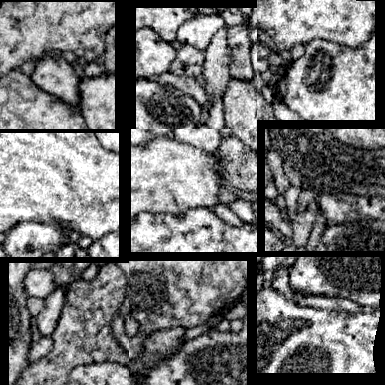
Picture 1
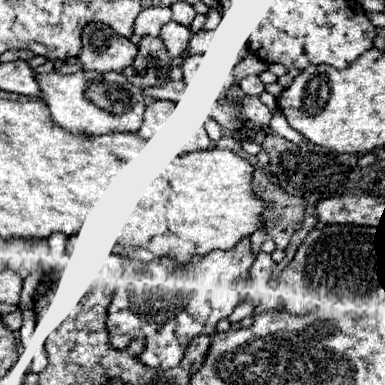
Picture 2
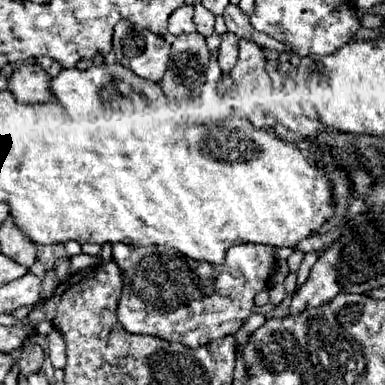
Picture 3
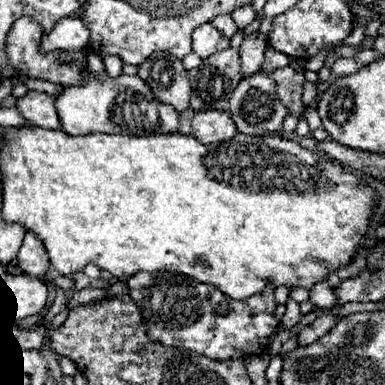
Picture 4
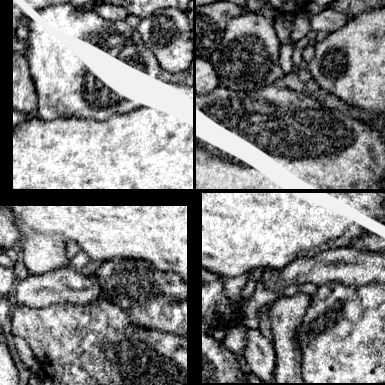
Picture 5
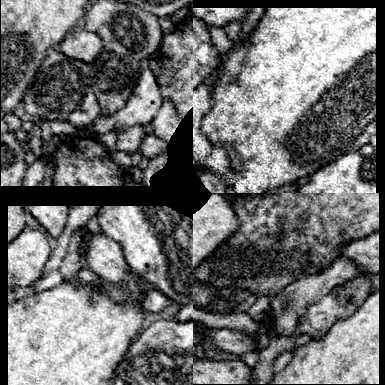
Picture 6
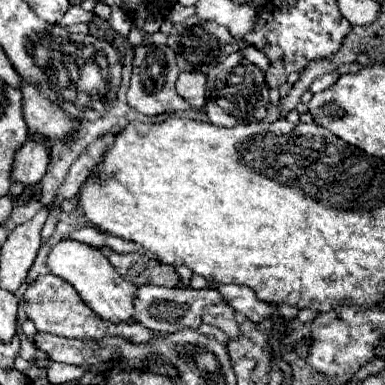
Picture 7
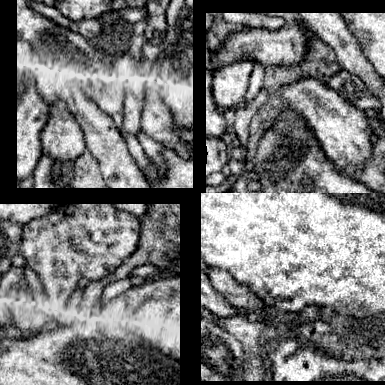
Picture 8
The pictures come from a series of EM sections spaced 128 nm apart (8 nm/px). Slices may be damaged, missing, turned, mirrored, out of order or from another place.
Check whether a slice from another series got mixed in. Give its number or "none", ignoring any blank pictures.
none

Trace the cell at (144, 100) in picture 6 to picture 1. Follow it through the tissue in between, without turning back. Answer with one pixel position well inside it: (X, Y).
(196, 32)

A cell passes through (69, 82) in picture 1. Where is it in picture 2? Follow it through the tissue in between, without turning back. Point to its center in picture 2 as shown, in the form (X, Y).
(18, 77)

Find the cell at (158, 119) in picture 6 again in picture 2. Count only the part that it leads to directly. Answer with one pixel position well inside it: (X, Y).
(175, 38)

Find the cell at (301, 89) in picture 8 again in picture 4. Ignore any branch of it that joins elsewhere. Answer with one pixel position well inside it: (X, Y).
(279, 214)

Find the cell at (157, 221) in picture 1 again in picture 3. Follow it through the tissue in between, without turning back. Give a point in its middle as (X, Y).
(168, 295)

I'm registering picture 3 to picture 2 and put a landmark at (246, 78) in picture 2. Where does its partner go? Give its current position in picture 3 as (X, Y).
(251, 62)

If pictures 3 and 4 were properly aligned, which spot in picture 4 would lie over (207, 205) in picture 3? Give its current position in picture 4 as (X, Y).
(222, 226)

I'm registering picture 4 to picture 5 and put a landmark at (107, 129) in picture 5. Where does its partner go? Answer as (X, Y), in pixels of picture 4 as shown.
(127, 151)

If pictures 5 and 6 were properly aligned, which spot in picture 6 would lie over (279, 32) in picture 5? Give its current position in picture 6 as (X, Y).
(63, 132)

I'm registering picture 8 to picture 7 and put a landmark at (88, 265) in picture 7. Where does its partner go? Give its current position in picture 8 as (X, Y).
(300, 85)

